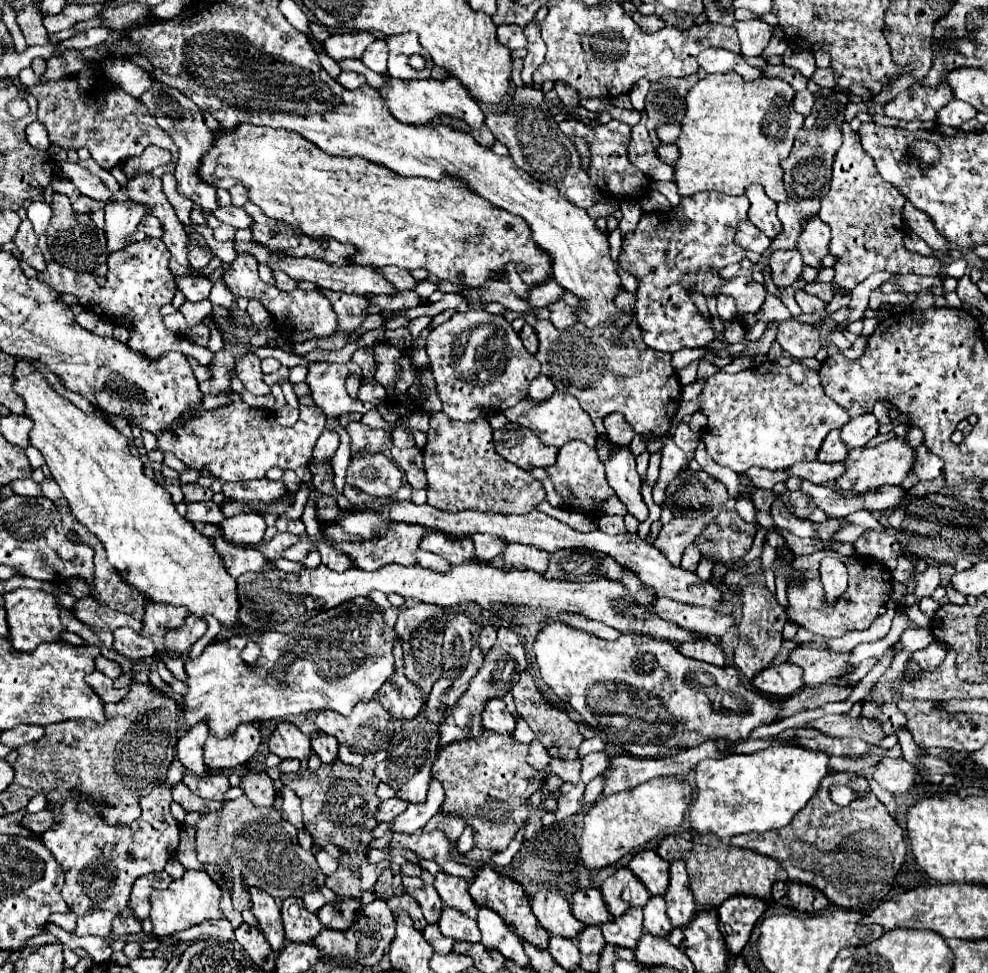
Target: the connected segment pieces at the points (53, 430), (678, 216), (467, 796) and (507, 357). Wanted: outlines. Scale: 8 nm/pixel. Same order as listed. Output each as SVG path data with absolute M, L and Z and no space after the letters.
M32 363L28 365L30 369L14 369L14 391L24 399L26 415L34 421L30 443L44 455L46 465L68 499L74 517L104 545L110 565L120 571L126 583L146 593L146 597L152 601L184 605L196 617L212 613L222 625L236 625L236 615L240 609L236 579L226 573L224 563L220 555L216 555L210 539L198 533L190 521L178 515L170 493L162 485L144 475L144 463L130 453L128 439L106 419L106 413L100 407L94 407L92 413L84 413L80 407L52 389L46 377Z
M696 193L690 197L682 197L680 205L670 211L656 211L642 215L634 233L626 235L620 255L620 265L638 279L638 293L636 293L636 319L642 327L642 339L656 351L680 351L680 349L694 349L704 347L706 343L714 341L712 321L704 317L698 307L692 303L690 295L694 291L702 293L706 299L714 297L714 289L720 285L722 277L718 275L730 263L740 263L746 255L742 247L734 243L734 235L738 223L748 219L748 197L730 197L720 193Z
M482 729L480 737L466 737L440 749L432 775L436 775L446 789L442 809L462 815L466 825L474 827L478 849L504 851L528 817L528 799L546 779L546 771L536 771L528 765L528 751L528 743L520 743L508 733L500 735L488 729Z
M472 307L456 313L450 321L438 325L426 339L436 389L442 399L442 411L458 421L492 417L522 401L528 395L532 379L540 373L540 363L530 355L512 325L496 313Z

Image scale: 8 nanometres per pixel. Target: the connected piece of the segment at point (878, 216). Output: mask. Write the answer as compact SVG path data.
M848 123L842 125L842 133L844 143L836 153L830 191L826 197L822 197L822 207L818 213L832 227L830 255L836 259L834 283L840 289L852 291L858 283L876 271L890 271L896 275L938 275L942 265L940 259L924 257L904 247L904 197L896 191L894 185L880 177L872 157L860 149L860 137L850 129Z

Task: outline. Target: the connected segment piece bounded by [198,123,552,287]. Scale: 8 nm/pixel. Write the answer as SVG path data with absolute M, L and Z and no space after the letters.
M240 123L232 131L214 131L212 147L200 159L198 177L204 183L222 189L230 189L238 181L248 189L250 201L256 203L268 217L286 221L310 237L334 237L340 243L354 245L358 249L358 253L352 257L354 265L396 265L408 271L426 269L442 281L466 287L482 287L490 277L490 271L502 273L508 261L518 265L518 271L528 285L542 285L552 277L548 255L532 241L528 223L512 213L504 213L502 209L488 205L482 201L482 197L476 197L476 193L468 193L460 181L400 177L360 157L332 157L330 153L324 153L320 147L312 145L308 139L286 129Z

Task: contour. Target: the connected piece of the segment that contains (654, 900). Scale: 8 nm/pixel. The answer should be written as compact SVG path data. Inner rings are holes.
M652 895L644 905L644 929L658 937L666 937L672 931L672 923L668 921L668 915L666 915L664 897Z

